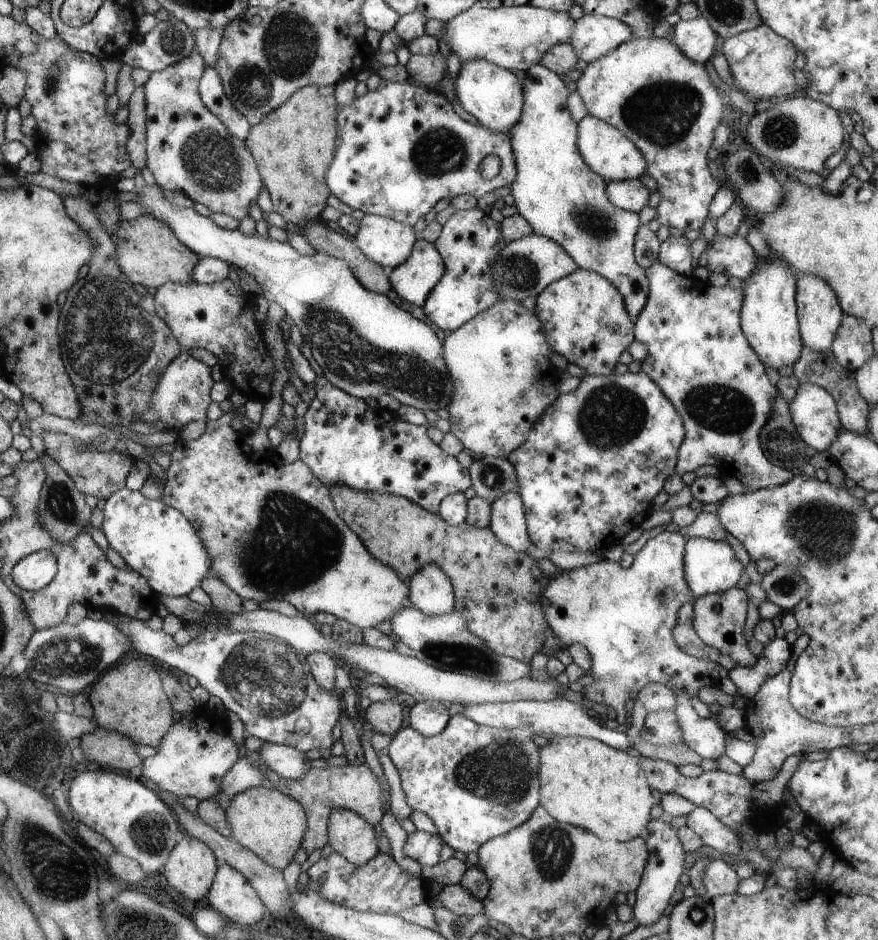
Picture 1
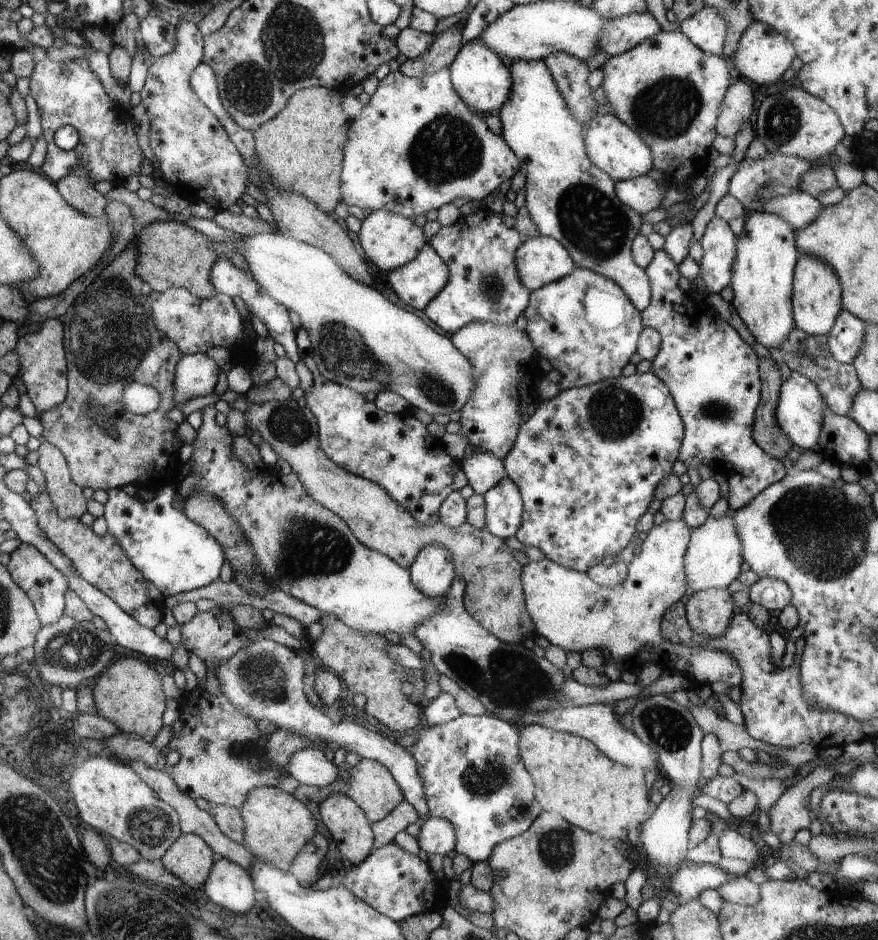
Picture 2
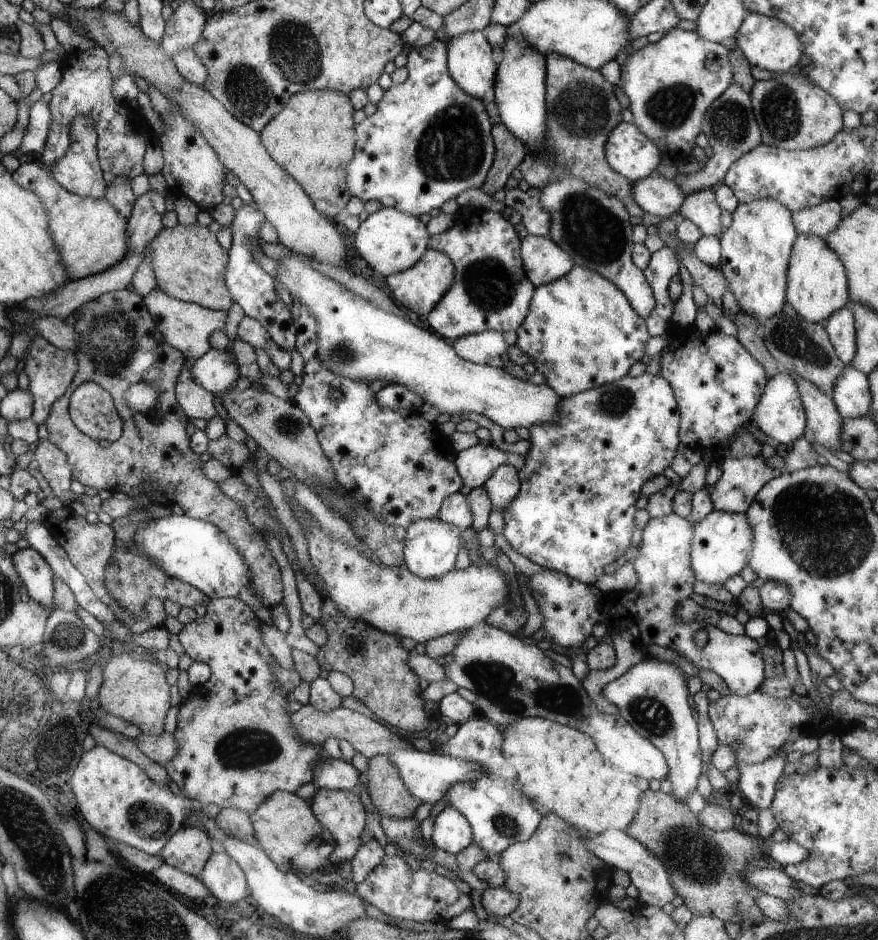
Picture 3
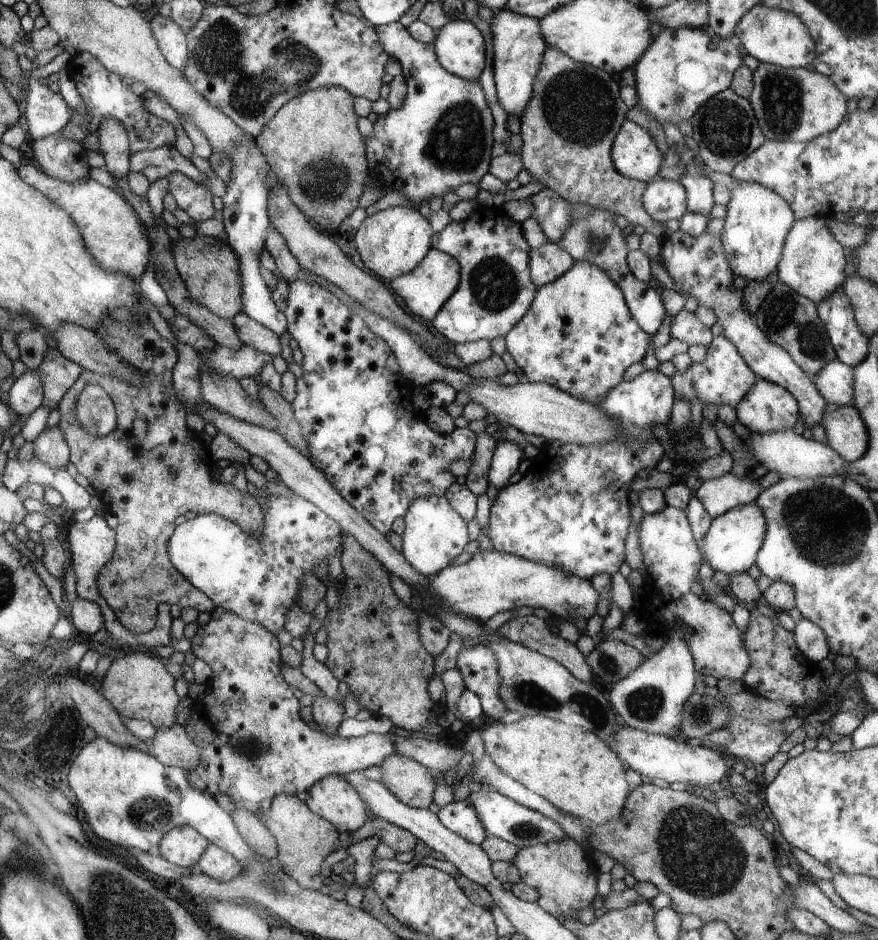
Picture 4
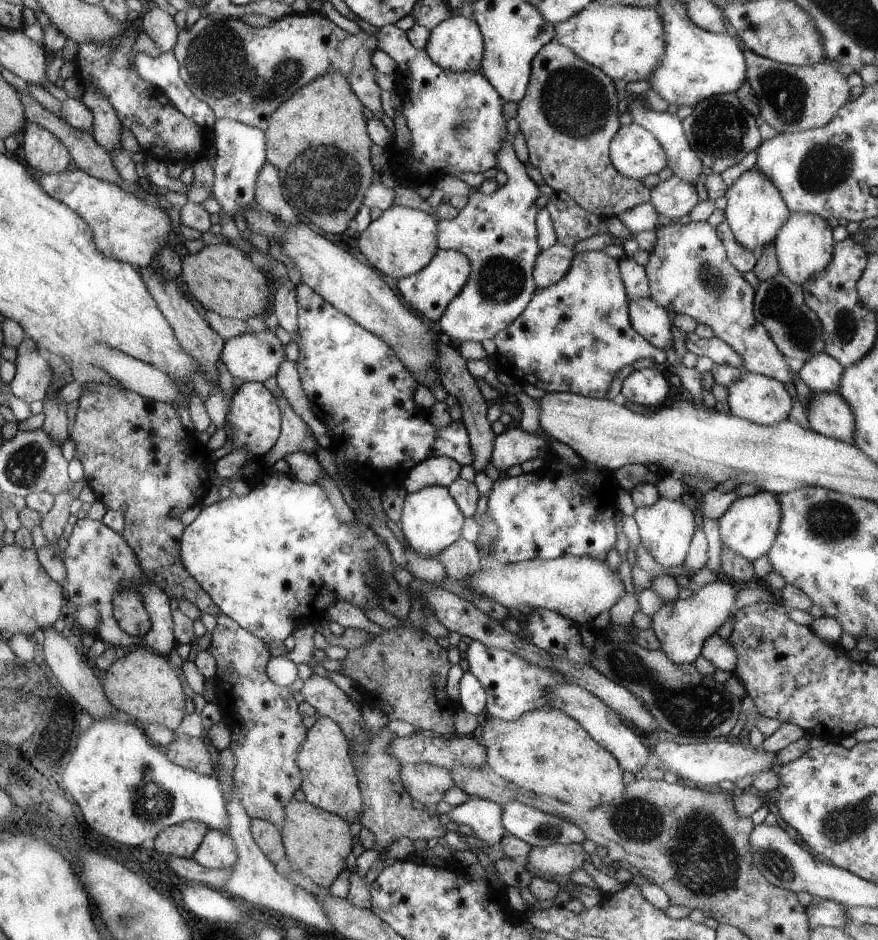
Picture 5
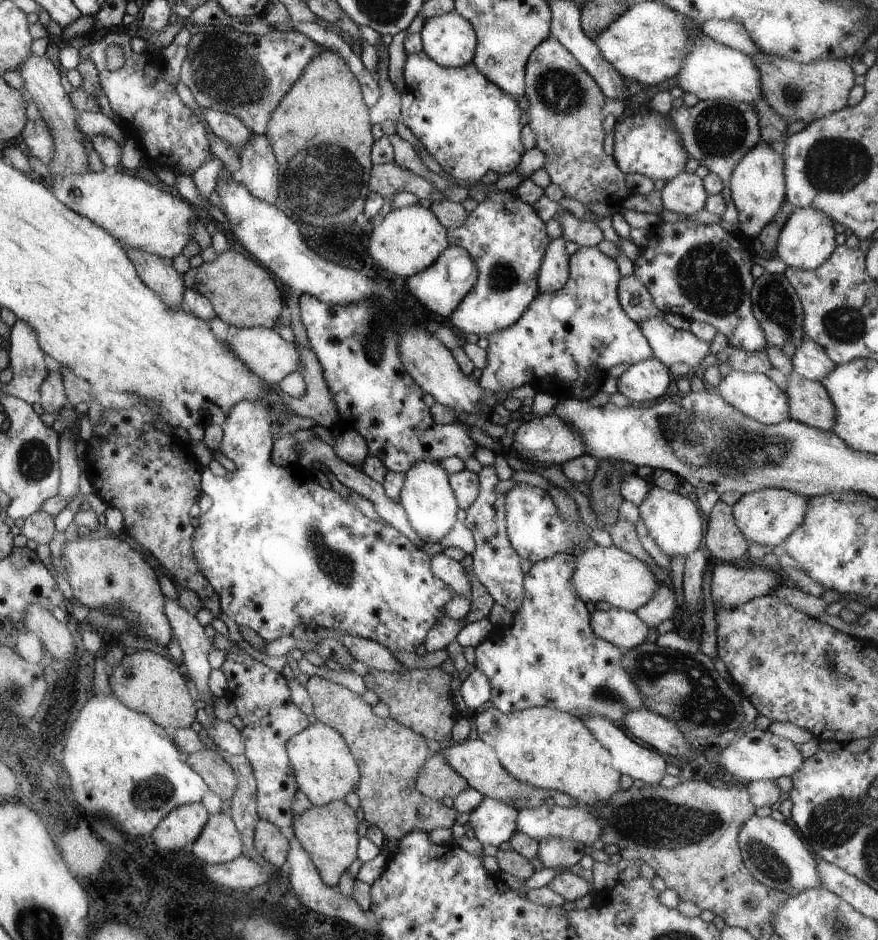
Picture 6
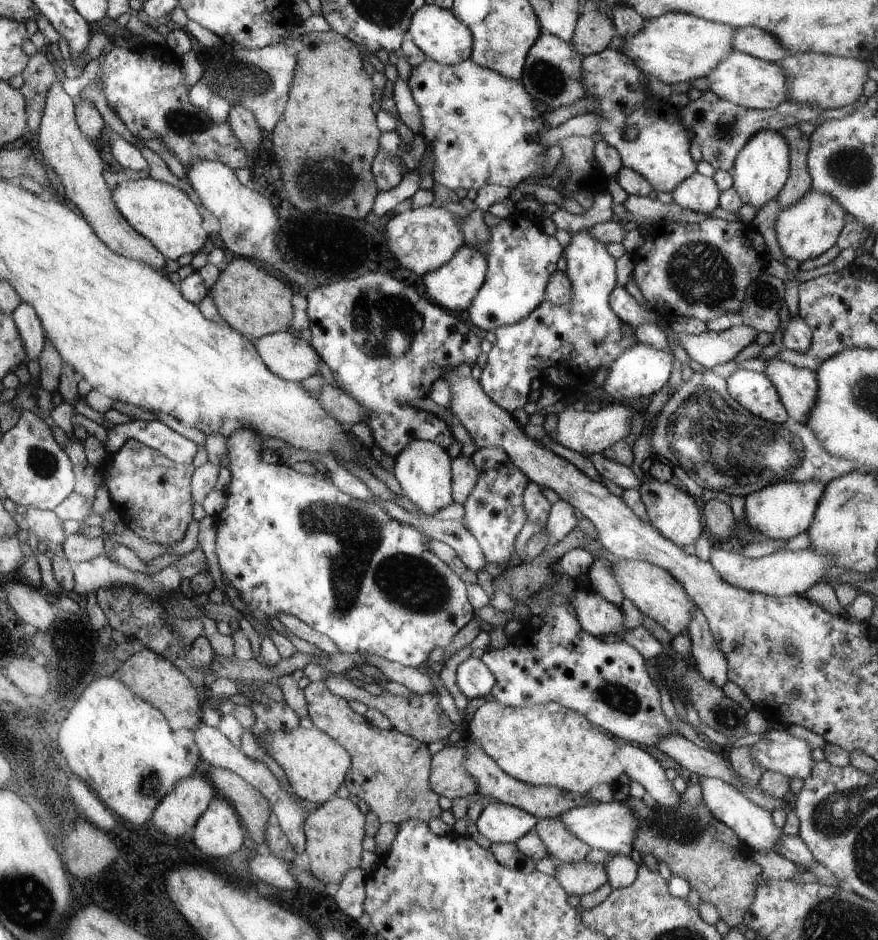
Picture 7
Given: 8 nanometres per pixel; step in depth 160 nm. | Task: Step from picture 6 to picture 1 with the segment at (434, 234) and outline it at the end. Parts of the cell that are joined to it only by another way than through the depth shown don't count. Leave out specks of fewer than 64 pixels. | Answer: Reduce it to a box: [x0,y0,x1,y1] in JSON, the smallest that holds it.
[355,215,418,269]

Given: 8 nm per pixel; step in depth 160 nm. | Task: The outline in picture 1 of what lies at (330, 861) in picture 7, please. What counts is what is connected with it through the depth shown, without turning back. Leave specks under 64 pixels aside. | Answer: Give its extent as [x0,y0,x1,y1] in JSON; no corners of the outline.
[225,787,308,871]

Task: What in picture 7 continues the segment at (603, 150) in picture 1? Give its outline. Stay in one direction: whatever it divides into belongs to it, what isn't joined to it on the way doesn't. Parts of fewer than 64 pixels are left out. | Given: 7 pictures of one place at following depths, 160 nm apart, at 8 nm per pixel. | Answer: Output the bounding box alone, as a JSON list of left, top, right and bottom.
[581,47,697,193]

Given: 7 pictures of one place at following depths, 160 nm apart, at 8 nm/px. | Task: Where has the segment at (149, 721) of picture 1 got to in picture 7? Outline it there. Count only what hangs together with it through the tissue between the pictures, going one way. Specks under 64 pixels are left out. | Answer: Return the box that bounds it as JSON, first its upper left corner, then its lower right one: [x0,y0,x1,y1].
[117,648,200,733]

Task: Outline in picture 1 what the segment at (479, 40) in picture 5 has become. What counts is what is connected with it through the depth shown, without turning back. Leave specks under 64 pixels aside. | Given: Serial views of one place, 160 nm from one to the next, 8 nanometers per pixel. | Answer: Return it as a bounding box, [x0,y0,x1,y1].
[453,59,524,134]

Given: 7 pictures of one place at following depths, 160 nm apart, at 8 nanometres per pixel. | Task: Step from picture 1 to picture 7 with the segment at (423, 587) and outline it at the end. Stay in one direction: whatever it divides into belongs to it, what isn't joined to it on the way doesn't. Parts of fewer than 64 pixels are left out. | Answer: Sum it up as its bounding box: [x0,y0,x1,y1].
[390,440,455,516]

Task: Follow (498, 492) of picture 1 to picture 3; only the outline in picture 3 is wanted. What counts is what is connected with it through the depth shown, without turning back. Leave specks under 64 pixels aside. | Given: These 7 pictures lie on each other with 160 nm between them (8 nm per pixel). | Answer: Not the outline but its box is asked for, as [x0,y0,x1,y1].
[457,442,522,490]

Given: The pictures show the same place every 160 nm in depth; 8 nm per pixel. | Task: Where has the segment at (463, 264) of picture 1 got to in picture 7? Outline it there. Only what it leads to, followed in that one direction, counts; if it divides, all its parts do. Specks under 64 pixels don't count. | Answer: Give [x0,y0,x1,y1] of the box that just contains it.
[467,210,563,332]

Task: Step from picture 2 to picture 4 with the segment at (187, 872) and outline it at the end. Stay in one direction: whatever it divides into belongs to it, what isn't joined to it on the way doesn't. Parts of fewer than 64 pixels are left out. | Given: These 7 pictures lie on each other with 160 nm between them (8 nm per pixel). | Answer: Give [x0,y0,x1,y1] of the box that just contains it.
[158,826,209,869]

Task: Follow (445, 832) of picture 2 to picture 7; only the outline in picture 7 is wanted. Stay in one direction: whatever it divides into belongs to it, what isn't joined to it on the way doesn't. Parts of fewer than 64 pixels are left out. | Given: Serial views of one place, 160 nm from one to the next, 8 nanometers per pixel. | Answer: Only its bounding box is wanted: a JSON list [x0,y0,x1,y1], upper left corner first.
[475,802,539,844]

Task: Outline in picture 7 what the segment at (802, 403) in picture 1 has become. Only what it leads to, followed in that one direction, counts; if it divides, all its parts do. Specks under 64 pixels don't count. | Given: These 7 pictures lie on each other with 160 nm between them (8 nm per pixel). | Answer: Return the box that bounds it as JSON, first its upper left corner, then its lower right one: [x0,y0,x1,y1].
[727,369,789,424]

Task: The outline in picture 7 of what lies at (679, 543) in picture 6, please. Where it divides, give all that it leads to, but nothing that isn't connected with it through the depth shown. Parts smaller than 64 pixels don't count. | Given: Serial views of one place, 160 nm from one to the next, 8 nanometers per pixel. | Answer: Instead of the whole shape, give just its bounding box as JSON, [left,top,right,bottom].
[637,478,706,547]

